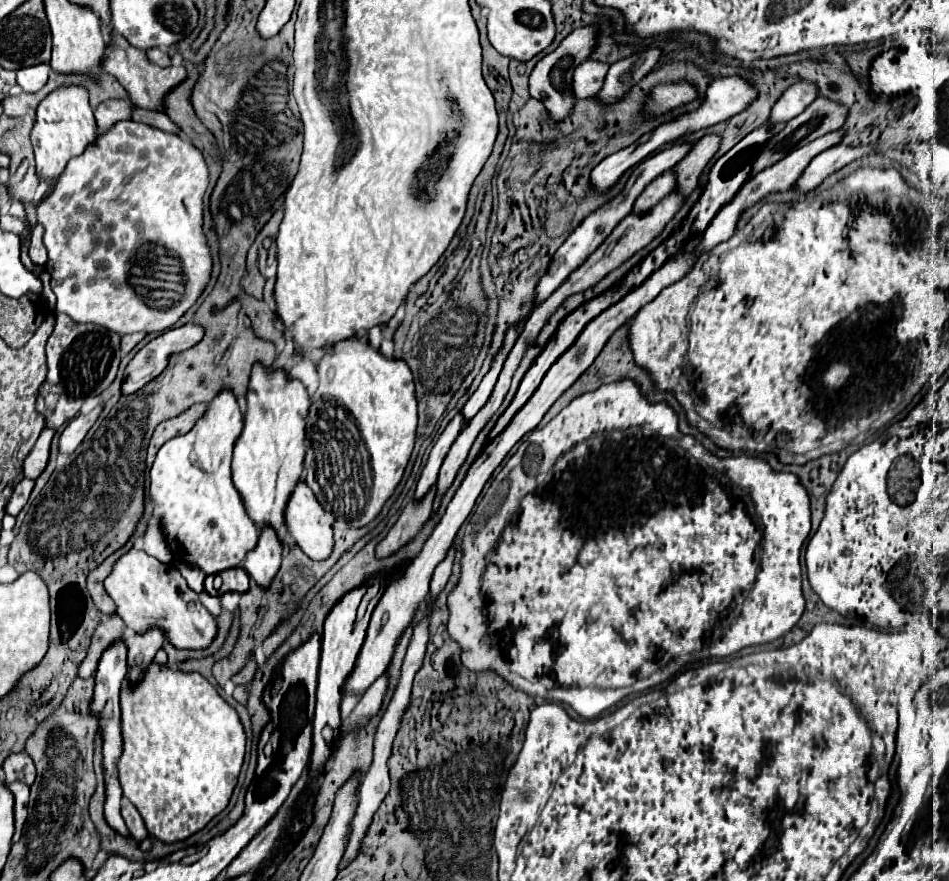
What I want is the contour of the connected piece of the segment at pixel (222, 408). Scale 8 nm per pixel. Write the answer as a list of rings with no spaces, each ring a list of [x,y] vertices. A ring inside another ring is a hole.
[[[221,391],[207,407],[205,417],[197,421],[191,433],[175,437],[159,449],[151,467],[149,495],[155,503],[155,517],[161,517],[161,529],[173,557],[211,575],[241,567],[243,557],[259,541],[259,529],[249,519],[231,481],[235,437],[243,429],[237,399],[231,391]]]

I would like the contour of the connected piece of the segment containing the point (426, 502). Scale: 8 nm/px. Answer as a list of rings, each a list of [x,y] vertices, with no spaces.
[[[435,487],[427,493],[427,497],[419,503],[409,503],[399,521],[393,525],[393,529],[389,531],[389,535],[377,545],[375,549],[375,557],[377,559],[385,559],[389,555],[393,555],[395,551],[399,551],[401,547],[405,547],[409,541],[415,539],[415,535],[423,529],[425,521],[431,515],[431,503],[433,503],[433,495],[435,495]]]

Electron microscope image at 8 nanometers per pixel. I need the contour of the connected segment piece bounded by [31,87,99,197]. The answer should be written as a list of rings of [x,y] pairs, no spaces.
[[[63,87],[47,95],[39,109],[37,109],[37,121],[31,131],[31,143],[35,149],[35,161],[37,161],[37,173],[39,179],[47,183],[47,191],[43,197],[51,193],[55,187],[55,181],[63,173],[67,161],[87,149],[87,145],[93,145],[99,137],[97,123],[93,109],[89,105],[89,95],[83,87]]]

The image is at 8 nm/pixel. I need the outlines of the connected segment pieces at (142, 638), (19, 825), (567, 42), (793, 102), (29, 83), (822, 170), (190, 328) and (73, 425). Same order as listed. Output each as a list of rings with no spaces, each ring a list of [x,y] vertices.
[[[129,629],[125,633],[127,641],[127,681],[129,685],[137,685],[139,679],[143,679],[143,673],[147,671],[147,665],[151,665],[155,653],[163,645],[163,633],[159,629],[151,629],[145,635],[129,635]]]
[[[13,781],[9,785],[9,789],[13,791],[13,799],[15,799],[15,835],[13,835],[13,841],[17,841],[21,837],[21,829],[23,829],[23,823],[27,819],[29,787],[23,785],[23,781]]]
[[[597,25],[575,29],[573,33],[569,33],[561,41],[561,45],[553,53],[545,55],[535,65],[535,69],[533,69],[533,73],[529,77],[531,97],[533,99],[539,99],[545,105],[545,109],[547,109],[547,113],[549,113],[549,117],[551,117],[553,123],[561,123],[563,119],[567,119],[573,113],[573,107],[575,107],[577,99],[575,99],[573,89],[571,89],[571,77],[573,77],[575,67],[581,65],[583,61],[587,61],[587,57],[595,51],[595,47],[597,47],[597,35],[599,35]]]
[[[811,81],[793,83],[781,95],[781,99],[775,103],[771,117],[769,117],[769,123],[779,125],[779,127],[785,125],[787,121],[791,121],[799,113],[803,113],[803,109],[807,109],[807,105],[811,105],[811,101],[815,101],[817,97],[819,97],[819,89],[815,83],[811,83]]]
[[[39,63],[39,65],[31,65],[31,67],[25,67],[25,69],[19,69],[17,71],[17,83],[21,85],[23,91],[35,93],[47,83],[49,69],[51,67],[47,63]]]
[[[835,145],[829,151],[819,153],[811,165],[807,167],[807,171],[799,177],[799,181],[795,183],[799,187],[801,193],[807,193],[811,189],[815,189],[817,185],[823,183],[823,179],[827,179],[831,173],[839,171],[841,167],[845,167],[847,163],[861,159],[869,153],[873,153],[873,145],[863,145],[863,147],[851,147],[851,145]]]
[[[187,323],[183,327],[173,327],[153,341],[149,341],[127,365],[125,369],[125,383],[123,383],[123,393],[135,393],[143,389],[149,381],[153,381],[169,363],[171,355],[183,353],[197,345],[203,339],[205,331],[201,325]]]
[[[97,405],[91,413],[87,415],[77,415],[63,431],[61,439],[59,439],[59,451],[61,453],[73,453],[77,449],[77,445],[83,441],[83,437],[87,435],[87,431],[93,427],[93,423],[97,421],[97,417],[101,415],[103,405]]]

